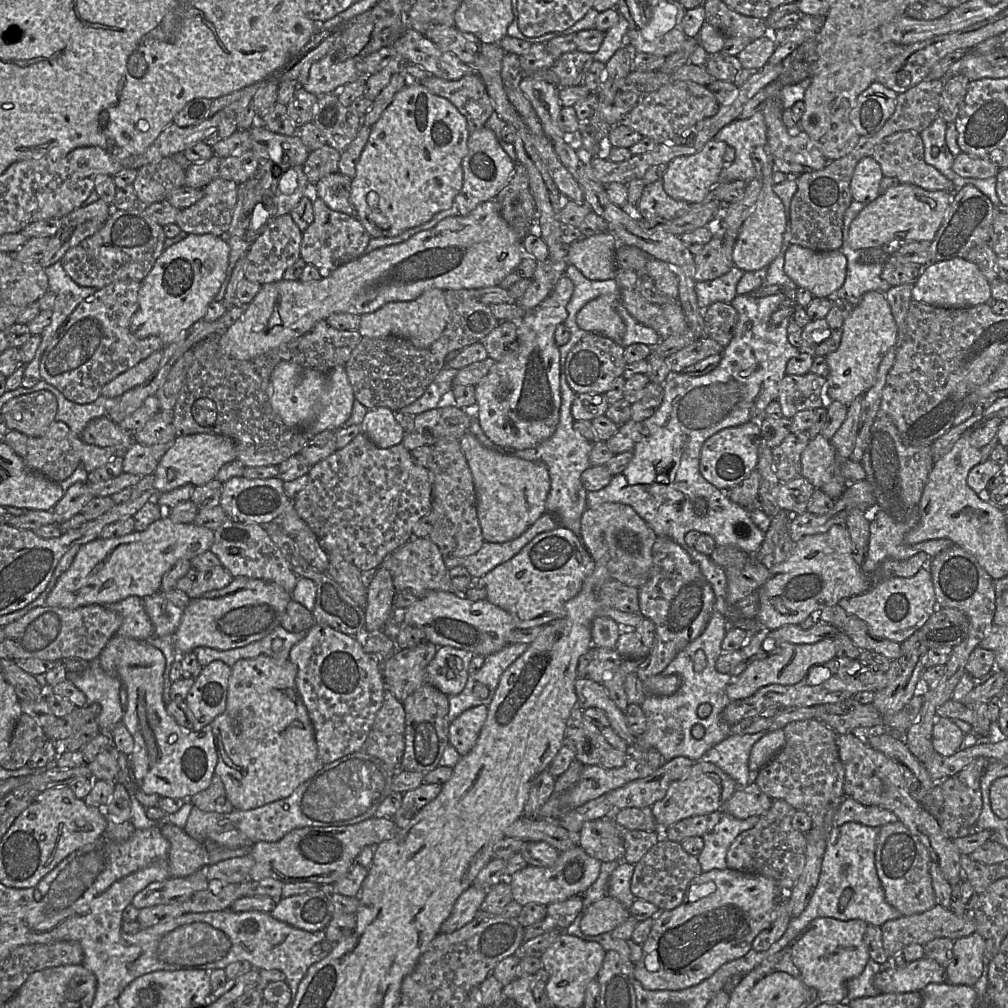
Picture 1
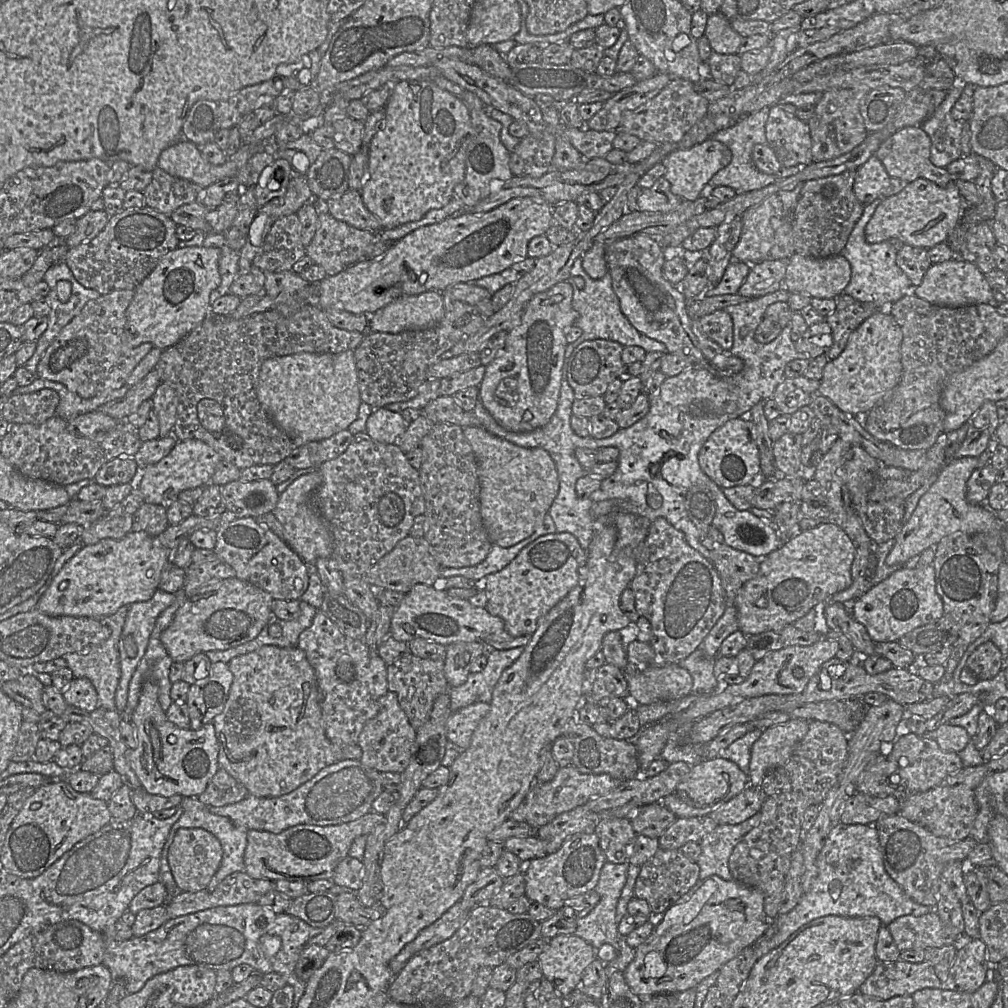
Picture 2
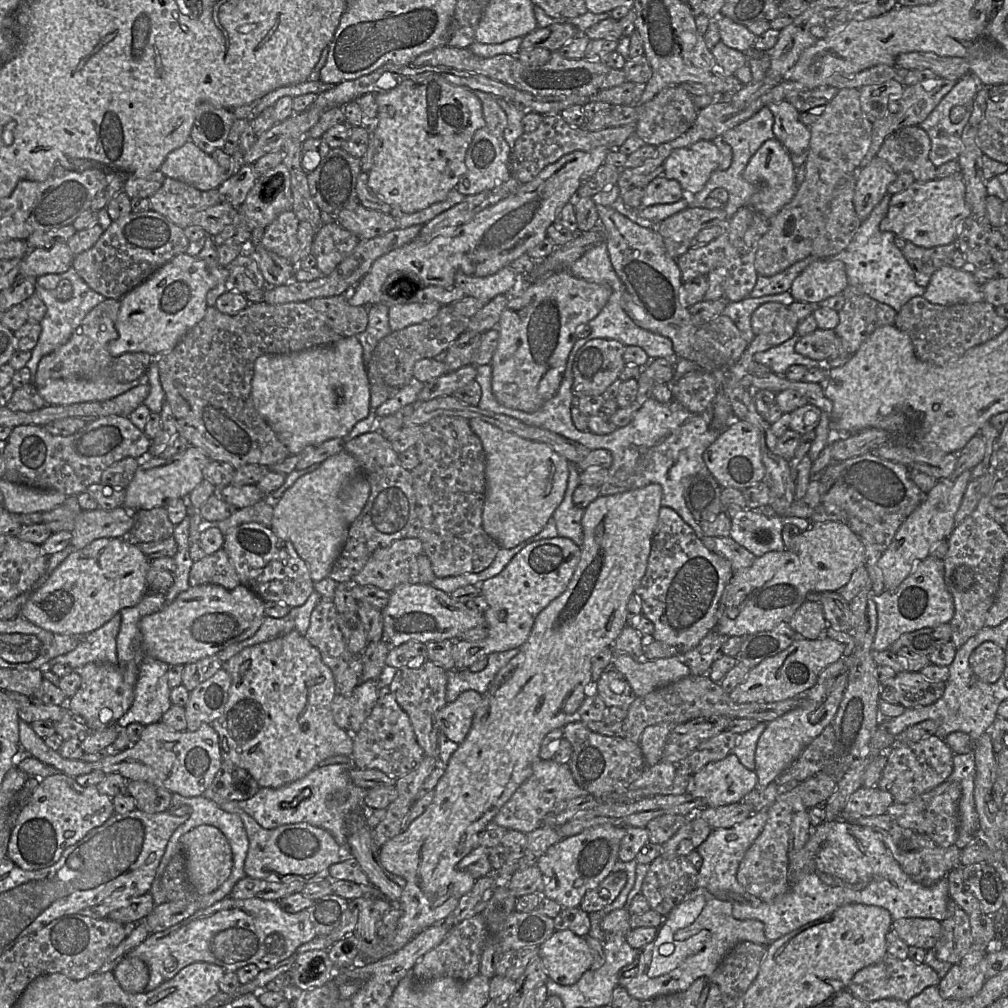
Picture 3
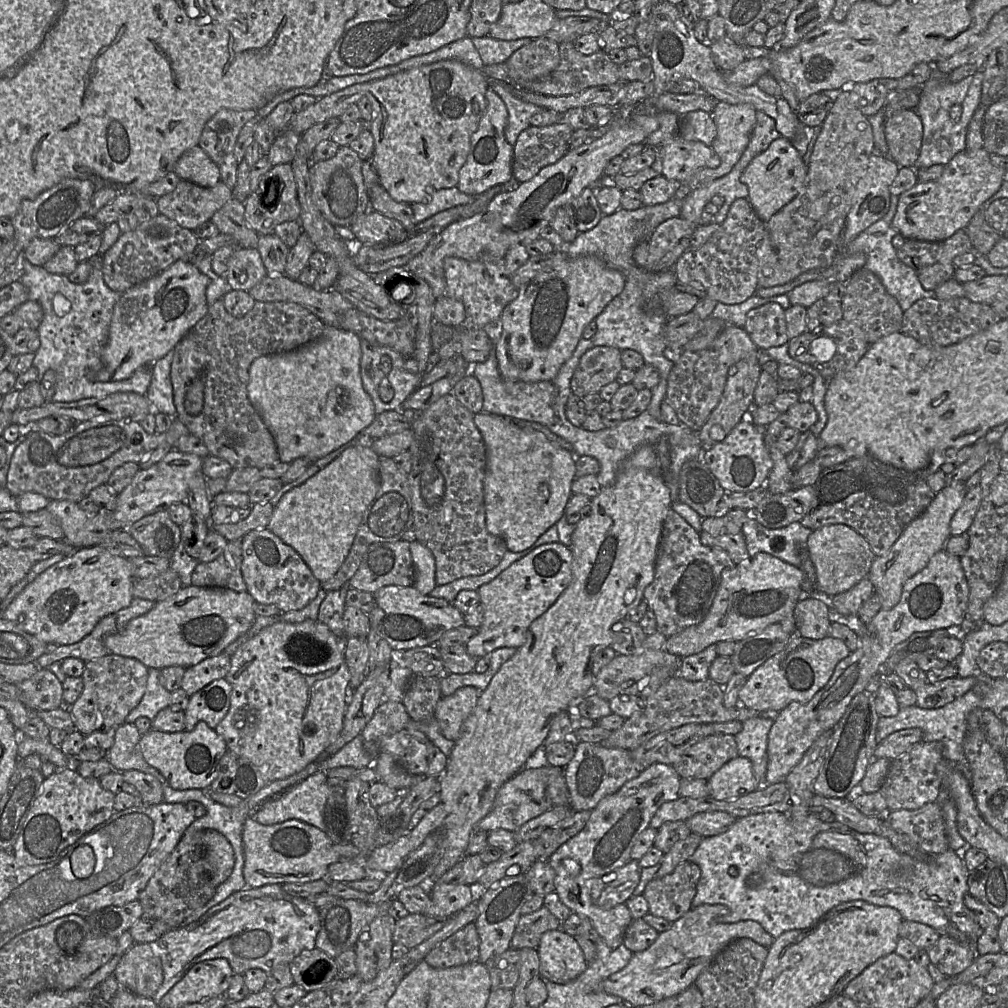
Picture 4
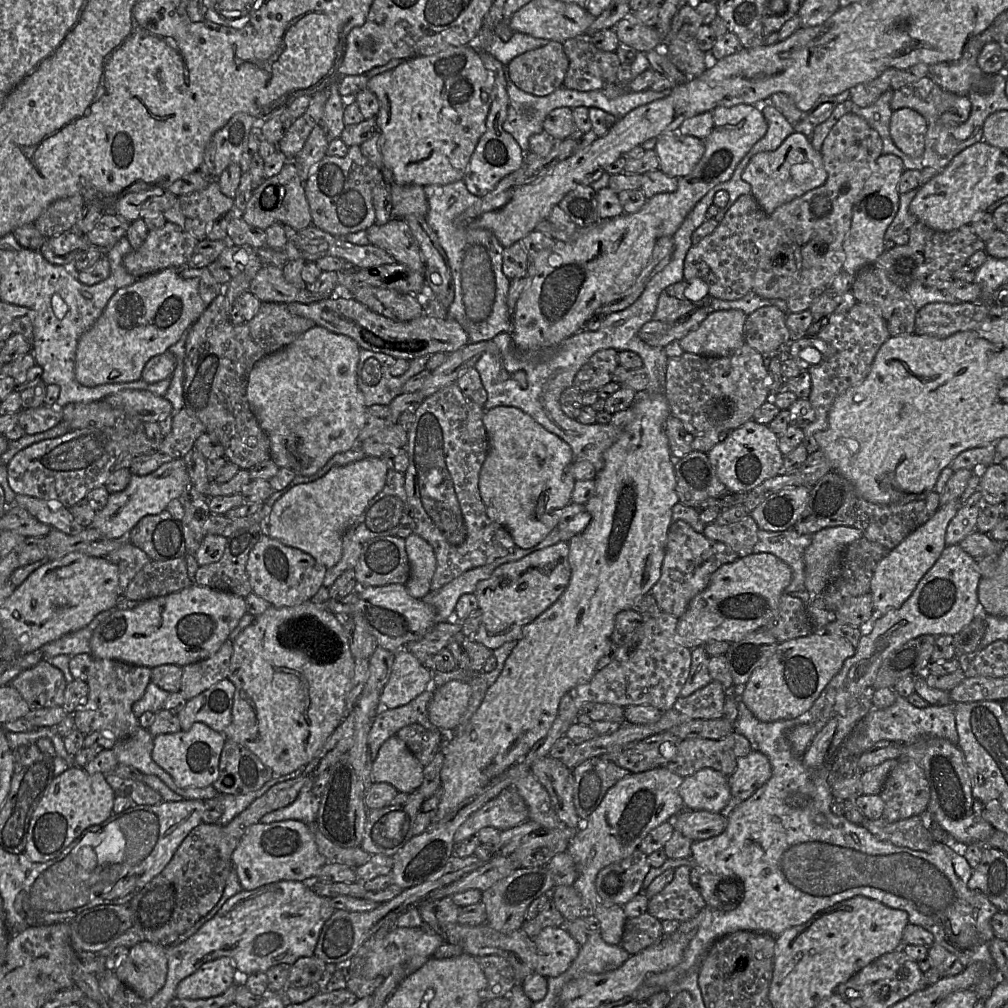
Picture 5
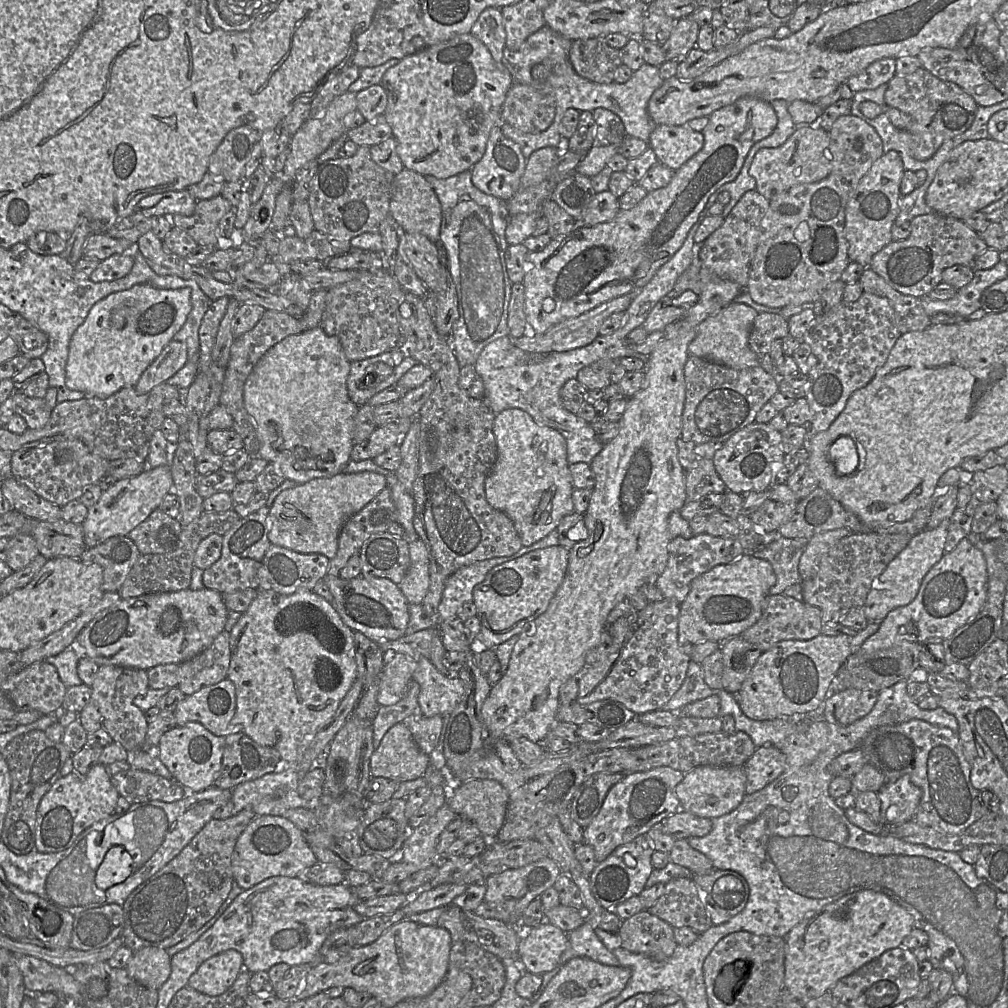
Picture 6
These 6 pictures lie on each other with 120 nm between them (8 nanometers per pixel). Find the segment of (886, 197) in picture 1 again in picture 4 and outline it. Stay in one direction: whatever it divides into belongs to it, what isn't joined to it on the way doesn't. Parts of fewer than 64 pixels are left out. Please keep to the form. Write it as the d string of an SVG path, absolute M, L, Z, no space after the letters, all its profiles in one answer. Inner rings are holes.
M985 148L965 149L944 166L939 178L928 182L918 181L899 195L892 226L906 239L943 241L967 227L983 203L999 190L1005 173L1006 170L992 164L990 153Z

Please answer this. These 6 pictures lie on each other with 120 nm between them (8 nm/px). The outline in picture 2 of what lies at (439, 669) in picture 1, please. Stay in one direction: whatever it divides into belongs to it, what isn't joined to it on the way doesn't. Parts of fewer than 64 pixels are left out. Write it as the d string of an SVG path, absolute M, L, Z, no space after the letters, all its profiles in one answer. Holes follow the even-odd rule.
M482 641L456 642L446 646L444 674L450 687L464 684L471 673L471 664L489 649Z

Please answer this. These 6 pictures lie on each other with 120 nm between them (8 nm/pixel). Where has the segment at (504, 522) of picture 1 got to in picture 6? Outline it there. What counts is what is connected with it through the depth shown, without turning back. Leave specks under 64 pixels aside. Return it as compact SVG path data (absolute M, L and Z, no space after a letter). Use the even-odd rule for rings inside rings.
M518 408L496 414L493 433L497 443L497 459L485 480L486 500L511 518L522 545L527 547L548 536L565 516L575 512L567 442L560 432L538 424L530 414ZM544 441L548 442L545 454L539 451Z

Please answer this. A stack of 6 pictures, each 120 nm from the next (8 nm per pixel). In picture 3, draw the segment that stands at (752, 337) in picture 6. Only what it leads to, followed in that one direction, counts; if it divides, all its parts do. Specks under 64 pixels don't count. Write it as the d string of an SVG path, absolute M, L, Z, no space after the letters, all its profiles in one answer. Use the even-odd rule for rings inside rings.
M775 301L766 302L754 310L751 327L755 335L765 335L772 346L780 345L795 334L788 306Z

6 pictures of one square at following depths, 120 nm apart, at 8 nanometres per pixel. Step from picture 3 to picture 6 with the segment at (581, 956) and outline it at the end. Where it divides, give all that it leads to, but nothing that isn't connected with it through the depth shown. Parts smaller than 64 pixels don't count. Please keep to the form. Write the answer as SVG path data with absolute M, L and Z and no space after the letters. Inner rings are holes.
M544 920L522 933L519 963L524 971L543 975L559 965L567 943L568 934Z

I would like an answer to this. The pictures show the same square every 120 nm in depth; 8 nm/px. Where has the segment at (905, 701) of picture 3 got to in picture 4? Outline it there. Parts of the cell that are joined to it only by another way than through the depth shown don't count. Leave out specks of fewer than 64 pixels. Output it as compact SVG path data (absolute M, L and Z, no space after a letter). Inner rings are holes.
M954 677L947 678L936 683L926 683L914 690L916 694L915 705L924 709L942 707L958 697L969 692L976 684L977 678Z

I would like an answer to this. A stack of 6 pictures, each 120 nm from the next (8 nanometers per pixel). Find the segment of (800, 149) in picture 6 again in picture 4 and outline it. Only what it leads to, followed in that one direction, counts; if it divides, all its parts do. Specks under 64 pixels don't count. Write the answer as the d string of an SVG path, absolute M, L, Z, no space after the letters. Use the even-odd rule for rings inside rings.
M780 137L749 163L741 174L740 181L749 189L749 203L758 217L766 223L802 191L806 185L807 172L808 165L793 146L792 140Z

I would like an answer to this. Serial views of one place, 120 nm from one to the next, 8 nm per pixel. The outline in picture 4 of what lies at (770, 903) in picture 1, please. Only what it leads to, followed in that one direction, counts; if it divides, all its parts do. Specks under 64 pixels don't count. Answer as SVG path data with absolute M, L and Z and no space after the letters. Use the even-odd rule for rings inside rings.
M703 904L689 910L671 927L659 933L645 950L633 953L628 964L602 983L602 990L620 997L627 1006L642 1007L679 994L692 986L700 973L733 941L749 938L769 948L774 938L756 921L718 923L714 918L726 916L729 908L722 904Z

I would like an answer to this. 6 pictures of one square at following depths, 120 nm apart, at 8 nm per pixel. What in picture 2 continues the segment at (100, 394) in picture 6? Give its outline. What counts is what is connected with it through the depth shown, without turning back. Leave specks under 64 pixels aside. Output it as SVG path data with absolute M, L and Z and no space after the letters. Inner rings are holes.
M192 246L176 248L167 253L154 270L136 287L126 310L125 336L130 347L151 343L162 351L177 344L194 330L210 312L209 297L221 283L218 263L221 250L217 247Z

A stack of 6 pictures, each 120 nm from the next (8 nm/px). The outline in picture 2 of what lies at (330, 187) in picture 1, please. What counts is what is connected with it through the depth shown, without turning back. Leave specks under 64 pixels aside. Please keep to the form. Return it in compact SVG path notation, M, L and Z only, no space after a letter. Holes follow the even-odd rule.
M349 189L338 198L326 201L329 213L337 220L360 230L378 233L383 228L378 219L366 208L360 193Z

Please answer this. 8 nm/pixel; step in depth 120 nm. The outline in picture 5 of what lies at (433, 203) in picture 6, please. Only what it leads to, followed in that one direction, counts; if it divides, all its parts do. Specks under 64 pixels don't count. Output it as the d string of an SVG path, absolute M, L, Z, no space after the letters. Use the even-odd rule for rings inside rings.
M391 184L390 188L392 216L404 219L409 215L425 217L428 212L428 201L424 188L416 184Z

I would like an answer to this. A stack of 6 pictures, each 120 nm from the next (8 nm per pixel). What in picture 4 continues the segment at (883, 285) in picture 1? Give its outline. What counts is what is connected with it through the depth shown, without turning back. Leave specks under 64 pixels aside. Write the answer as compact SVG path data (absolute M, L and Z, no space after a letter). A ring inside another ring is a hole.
M891 194L890 206L887 213L861 232L851 242L844 246L840 246L840 253L863 253L866 256L864 268L872 271L880 278L887 292L898 301L901 309L906 311L916 301L924 298L935 298L935 294L933 290L926 290L923 288L915 270L899 260L897 249L892 244L893 237L898 234L898 230L892 226L892 220L897 211L898 199L899 196Z

